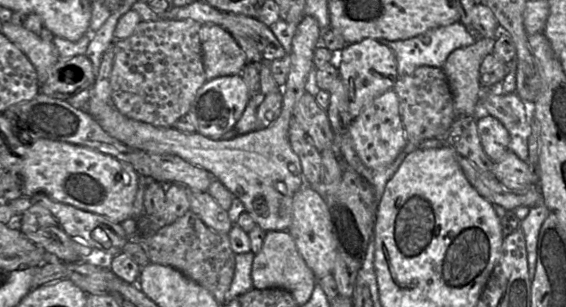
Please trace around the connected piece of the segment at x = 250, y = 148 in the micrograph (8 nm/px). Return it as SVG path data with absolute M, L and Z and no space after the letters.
M305 16L298 24L289 53L289 74L283 87L282 111L269 127L232 139L210 139L197 132L186 133L173 127L156 127L123 115L116 109L111 97L110 75L114 59L114 44L104 52L90 97L84 106L90 116L111 137L128 147L155 154L172 154L206 169L218 179L245 206L246 212L264 231L289 229L293 219L293 198L302 187L304 175L300 159L292 149L288 138L294 107L305 93L309 73L314 68L314 53L320 42L318 21Z

